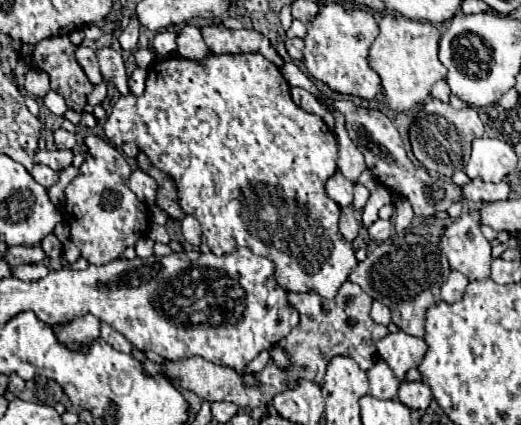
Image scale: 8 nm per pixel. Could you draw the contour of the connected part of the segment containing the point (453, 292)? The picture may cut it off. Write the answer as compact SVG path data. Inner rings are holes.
M451 271L451 275L449 275L449 279L443 283L443 287L441 287L441 301L445 301L445 303L455 303L455 301L459 301L461 297L463 297L463 291L465 291L465 287L467 287L467 277L465 275L461 275L461 273L457 273L457 271Z

